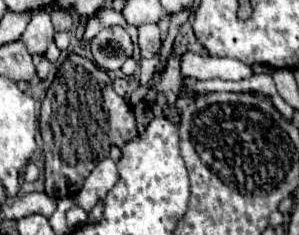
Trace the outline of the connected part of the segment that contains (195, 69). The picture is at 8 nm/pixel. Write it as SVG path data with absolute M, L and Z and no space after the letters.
M184 54L180 60L180 70L186 76L198 80L222 78L222 80L242 80L250 78L252 70L240 60L232 58L214 58L214 56L198 56L198 54Z

